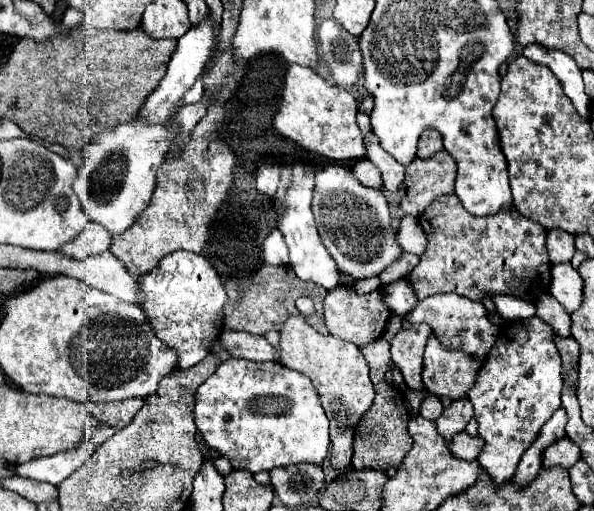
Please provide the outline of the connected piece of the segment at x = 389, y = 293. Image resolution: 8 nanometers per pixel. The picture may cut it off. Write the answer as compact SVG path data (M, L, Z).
M401 277L381 287L381 299L391 313L407 315L417 305L417 291L407 277Z

